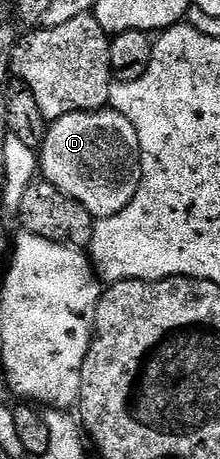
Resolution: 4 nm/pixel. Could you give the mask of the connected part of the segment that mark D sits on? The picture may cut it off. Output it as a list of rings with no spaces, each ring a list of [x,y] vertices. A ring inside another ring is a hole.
[[[109,107],[96,113],[64,115],[51,121],[40,150],[40,173],[48,184],[54,184],[64,195],[83,204],[95,219],[116,215],[132,203],[138,186],[142,184],[142,152],[136,127],[132,127],[124,115]]]

